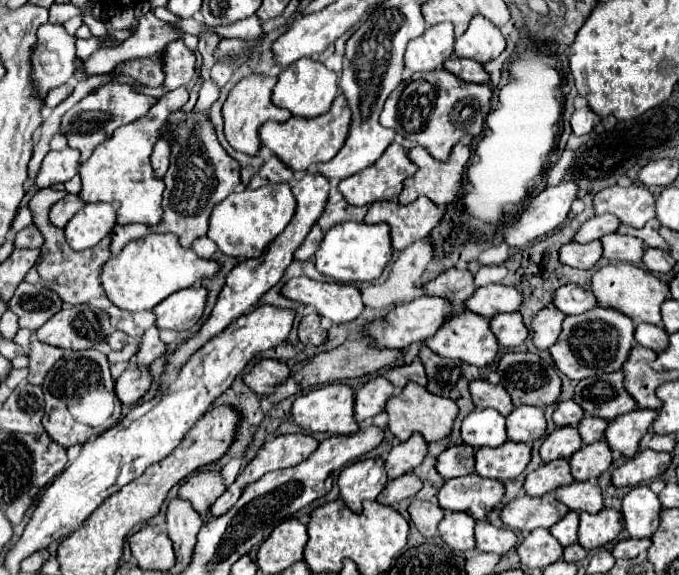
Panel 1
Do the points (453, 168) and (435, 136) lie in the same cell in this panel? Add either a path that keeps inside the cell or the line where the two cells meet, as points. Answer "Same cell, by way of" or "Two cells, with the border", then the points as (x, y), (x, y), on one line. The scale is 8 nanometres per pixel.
Two cells, with the border (417, 144), (425, 147), (434, 159), (447, 161), (450, 158), (452, 147), (456, 143), (463, 141)

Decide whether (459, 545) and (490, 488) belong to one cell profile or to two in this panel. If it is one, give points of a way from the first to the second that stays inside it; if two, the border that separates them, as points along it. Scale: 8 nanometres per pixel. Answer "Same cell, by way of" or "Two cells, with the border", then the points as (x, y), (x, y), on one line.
Two cells, with the border (445, 512), (464, 512), (468, 515), (471, 515), (476, 520)

